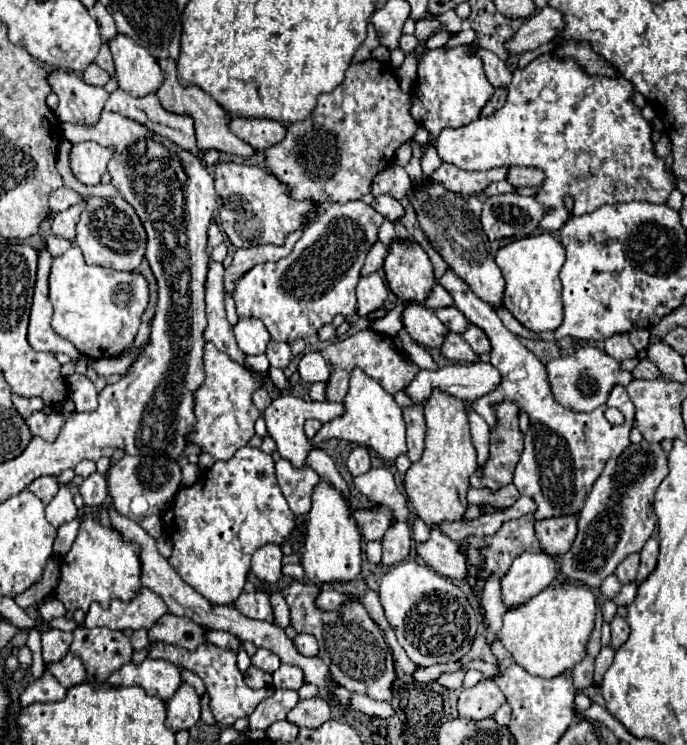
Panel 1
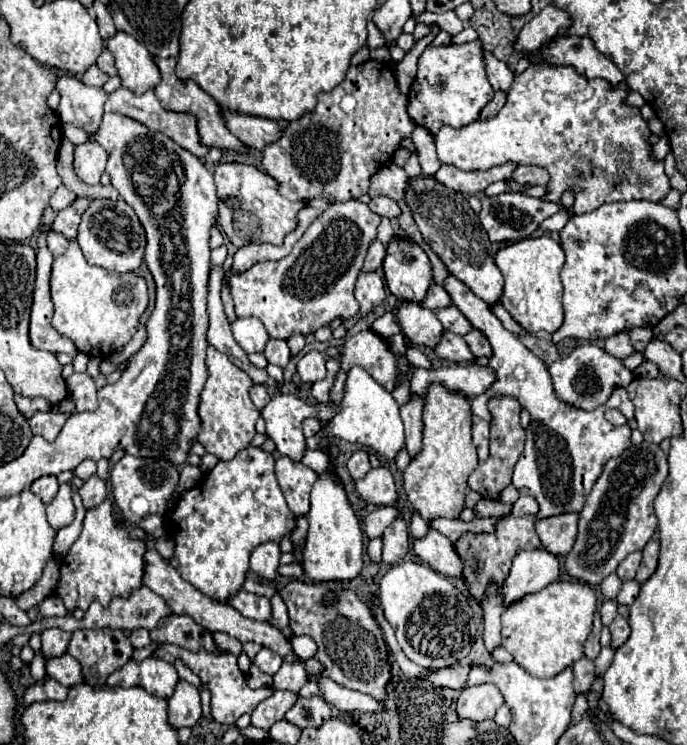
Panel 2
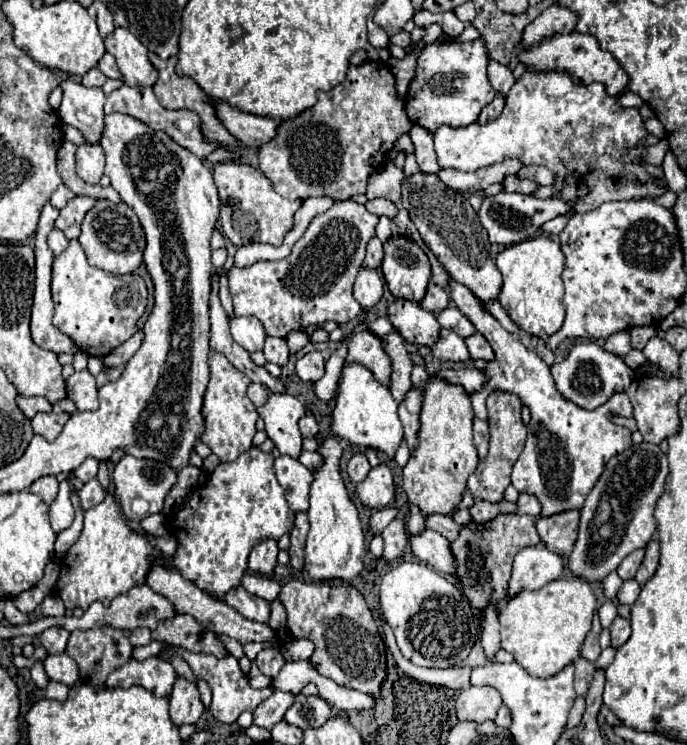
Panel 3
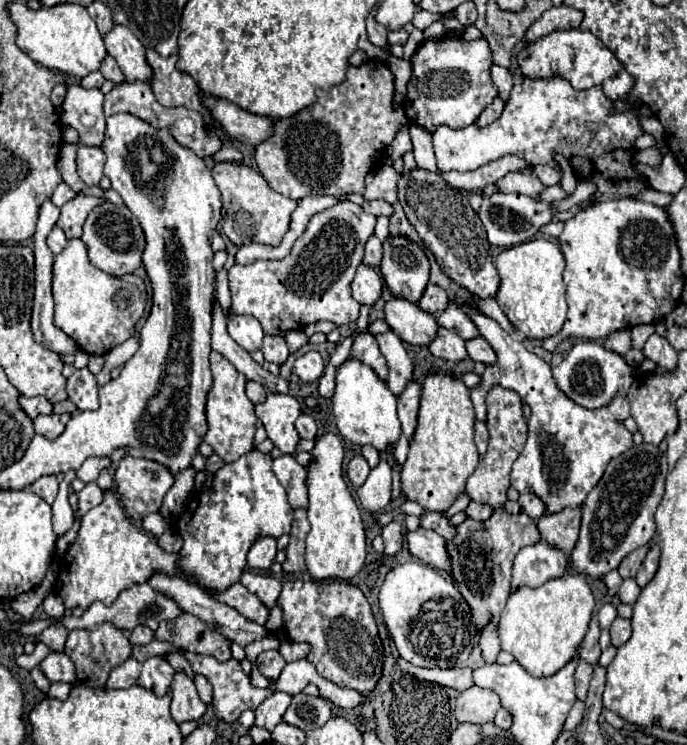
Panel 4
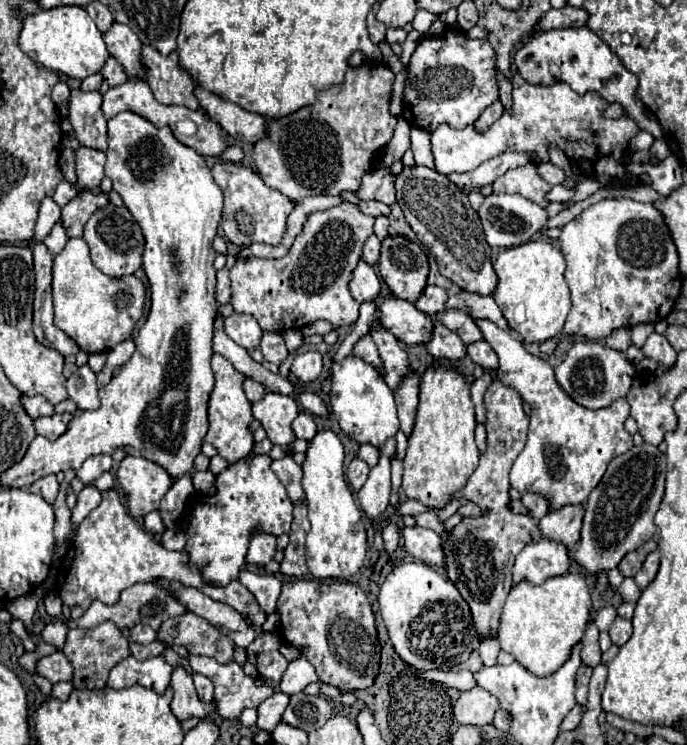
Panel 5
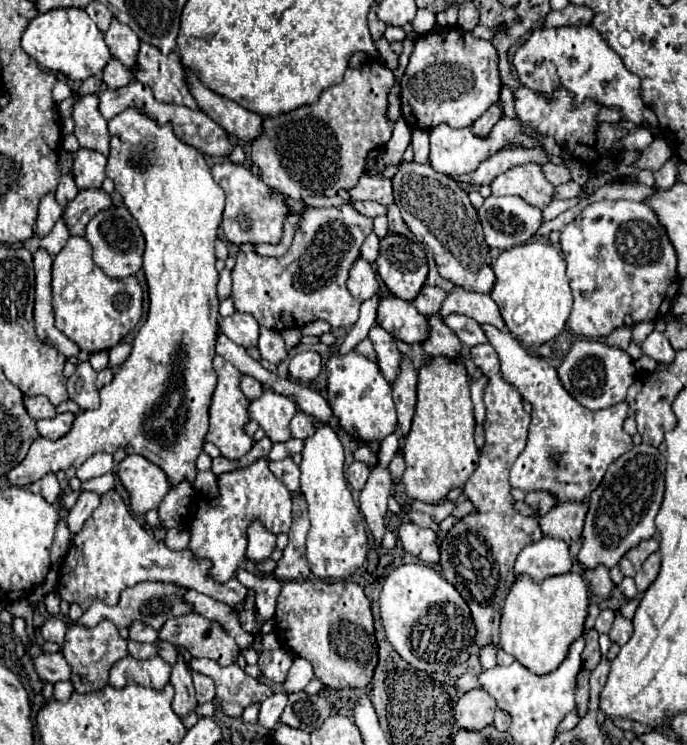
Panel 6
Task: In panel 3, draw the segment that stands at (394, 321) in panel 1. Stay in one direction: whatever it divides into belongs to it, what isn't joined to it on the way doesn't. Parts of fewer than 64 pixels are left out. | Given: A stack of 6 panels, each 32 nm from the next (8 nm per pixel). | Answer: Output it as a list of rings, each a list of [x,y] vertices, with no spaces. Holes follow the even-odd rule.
[[[382,316],[382,318],[374,320],[372,324],[368,324],[368,330],[370,330],[372,334],[376,334],[376,336],[386,336],[386,334],[394,332],[394,326],[390,324],[388,316]]]

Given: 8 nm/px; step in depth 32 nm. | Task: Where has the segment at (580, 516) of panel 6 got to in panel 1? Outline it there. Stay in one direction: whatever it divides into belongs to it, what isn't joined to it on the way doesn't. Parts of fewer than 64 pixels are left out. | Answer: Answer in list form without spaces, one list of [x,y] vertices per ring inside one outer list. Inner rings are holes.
[[[558,516],[536,520],[536,536],[540,546],[550,556],[564,556],[568,548],[572,548],[572,540],[576,538],[576,516]]]

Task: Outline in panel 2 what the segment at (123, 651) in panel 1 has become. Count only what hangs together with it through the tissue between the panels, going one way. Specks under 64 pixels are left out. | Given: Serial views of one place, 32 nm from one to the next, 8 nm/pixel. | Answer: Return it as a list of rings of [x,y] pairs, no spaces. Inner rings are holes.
[[[96,628],[96,630],[76,630],[72,632],[72,640],[68,644],[68,654],[74,656],[84,672],[84,682],[92,686],[104,686],[106,678],[124,666],[132,658],[132,644],[124,636],[122,630],[112,630],[112,628]]]

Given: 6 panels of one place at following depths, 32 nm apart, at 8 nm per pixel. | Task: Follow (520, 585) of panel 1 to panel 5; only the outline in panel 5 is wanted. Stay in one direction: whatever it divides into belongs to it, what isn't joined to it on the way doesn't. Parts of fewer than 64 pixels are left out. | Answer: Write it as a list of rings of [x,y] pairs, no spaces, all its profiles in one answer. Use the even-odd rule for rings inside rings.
[[[542,538],[536,544],[528,544],[514,562],[512,574],[514,584],[518,584],[522,578],[530,580],[532,584],[542,584],[546,578],[566,574],[570,568],[570,556],[564,544]]]

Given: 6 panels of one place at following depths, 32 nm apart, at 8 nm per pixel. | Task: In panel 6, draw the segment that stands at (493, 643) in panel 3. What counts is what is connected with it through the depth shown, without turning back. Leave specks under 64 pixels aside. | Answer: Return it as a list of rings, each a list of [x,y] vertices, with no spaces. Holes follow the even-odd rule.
[[[486,646],[480,650],[480,664],[482,664],[482,670],[488,670],[488,668],[494,668],[496,666],[496,648],[492,646]]]

